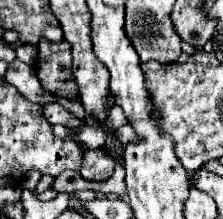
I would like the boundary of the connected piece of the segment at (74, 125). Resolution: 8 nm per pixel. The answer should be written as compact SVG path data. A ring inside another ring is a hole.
M47 103L43 105L43 115L47 117L47 121L51 125L63 125L67 127L71 133L77 133L81 129L83 119L75 117L73 113L69 113L65 107L61 107L59 103Z

